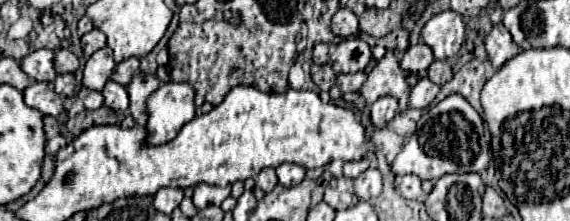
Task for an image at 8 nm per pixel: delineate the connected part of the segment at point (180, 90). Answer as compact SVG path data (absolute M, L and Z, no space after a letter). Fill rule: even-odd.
M162 83L148 99L148 143L172 141L180 129L196 117L194 89L190 83Z

